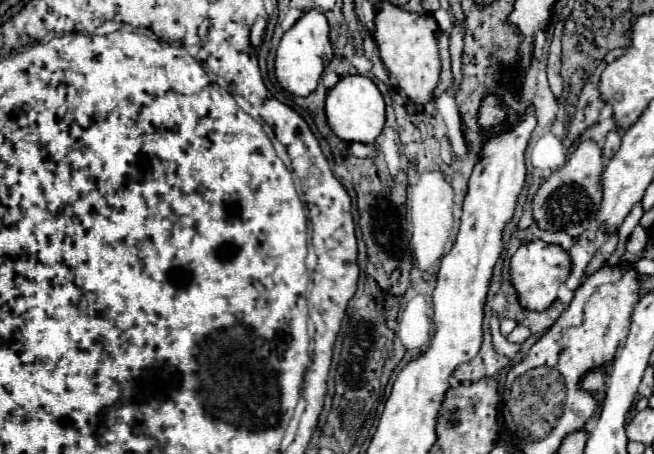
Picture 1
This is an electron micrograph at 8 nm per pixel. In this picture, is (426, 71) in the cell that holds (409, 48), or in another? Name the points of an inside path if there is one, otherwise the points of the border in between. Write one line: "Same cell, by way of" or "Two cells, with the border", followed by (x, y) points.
Same cell, by way of (419, 60)

